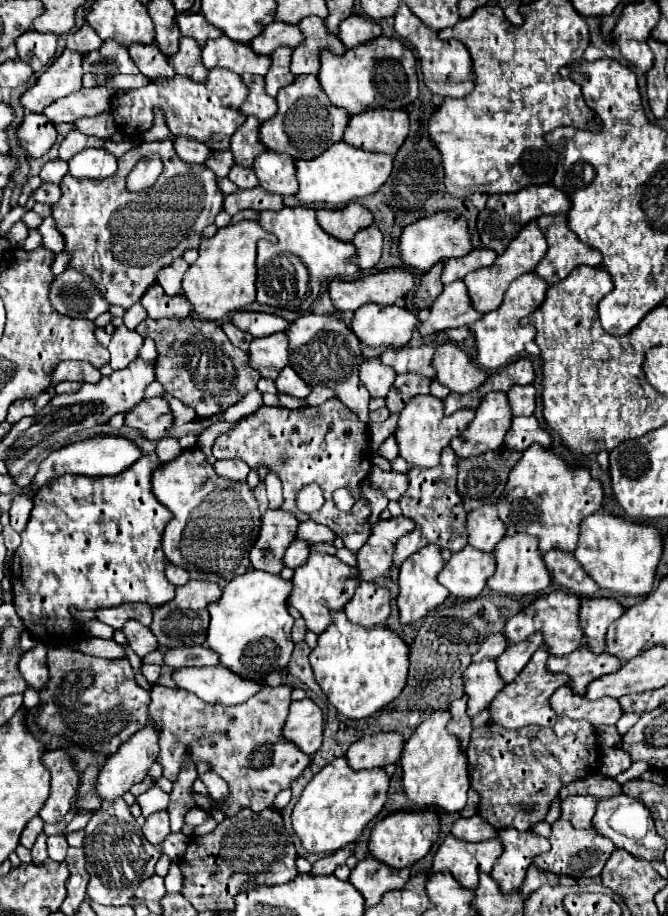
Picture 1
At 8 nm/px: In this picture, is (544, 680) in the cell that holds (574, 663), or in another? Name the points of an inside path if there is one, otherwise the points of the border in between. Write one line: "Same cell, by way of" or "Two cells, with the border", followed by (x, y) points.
Two cells, with the border (551, 655), (547, 662), (548, 669), (553, 672), (562, 672), (563, 674), (567, 674), (567, 686)

